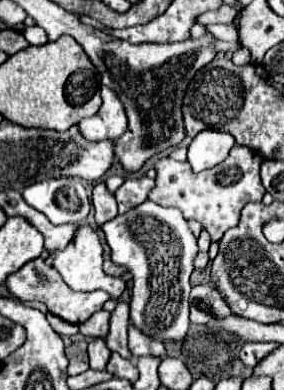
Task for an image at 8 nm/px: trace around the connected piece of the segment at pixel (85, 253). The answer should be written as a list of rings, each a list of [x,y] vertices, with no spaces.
[[[86,222],[80,224],[74,240],[72,240],[64,250],[58,250],[52,258],[54,258],[54,262],[52,262],[54,268],[62,274],[64,282],[66,282],[72,290],[84,290],[84,292],[86,292],[86,290],[104,290],[104,292],[110,294],[112,300],[118,300],[120,294],[122,294],[124,288],[126,288],[124,280],[120,280],[120,278],[116,278],[116,276],[104,274],[104,270],[102,270],[102,262],[104,262],[104,258],[102,258],[102,244],[100,244],[96,232],[94,232]]]

